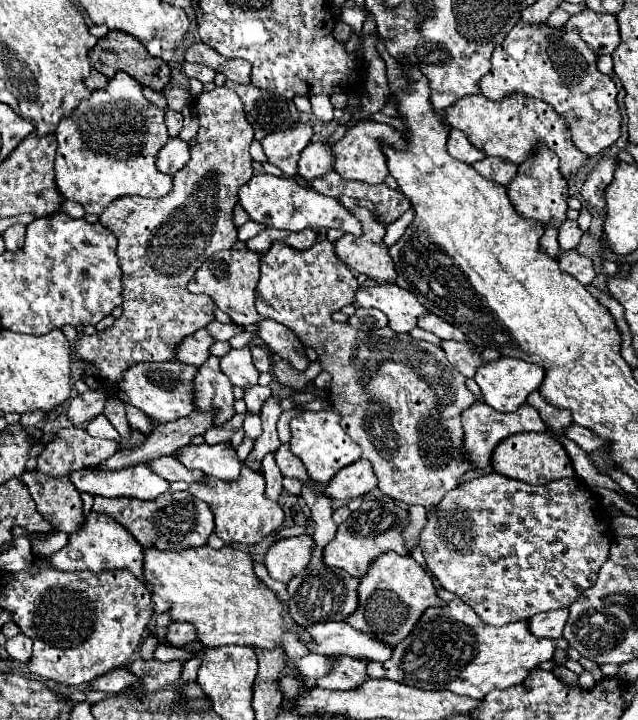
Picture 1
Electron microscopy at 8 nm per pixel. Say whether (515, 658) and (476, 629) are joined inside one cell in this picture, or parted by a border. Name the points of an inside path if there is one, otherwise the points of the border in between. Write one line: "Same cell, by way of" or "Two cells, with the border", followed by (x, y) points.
Same cell, by way of (495, 643)

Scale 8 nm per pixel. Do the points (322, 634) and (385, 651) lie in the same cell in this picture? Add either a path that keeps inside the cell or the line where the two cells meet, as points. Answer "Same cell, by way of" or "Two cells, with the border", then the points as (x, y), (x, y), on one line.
Same cell, by way of (341, 631)

